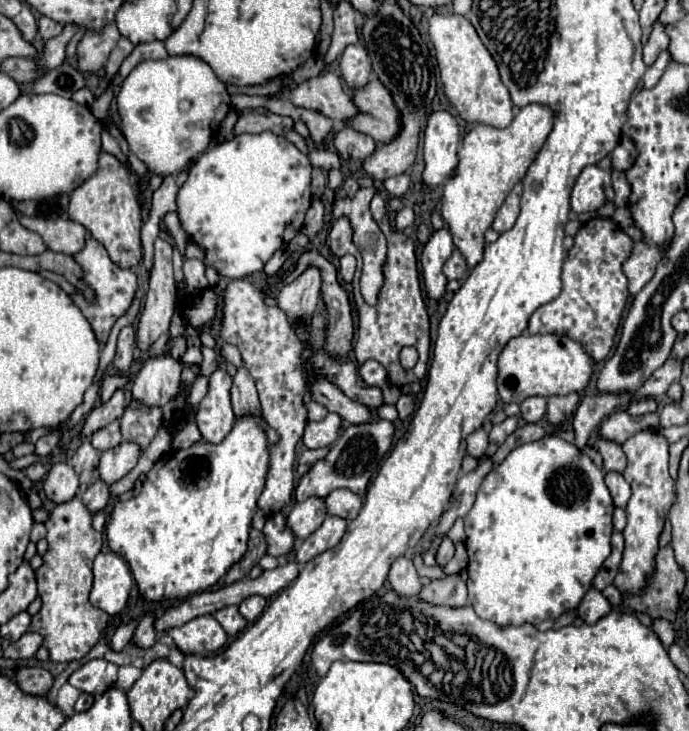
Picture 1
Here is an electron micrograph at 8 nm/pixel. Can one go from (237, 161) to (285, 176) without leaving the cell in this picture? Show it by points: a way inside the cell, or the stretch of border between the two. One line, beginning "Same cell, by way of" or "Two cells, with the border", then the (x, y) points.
Same cell, by way of (261, 165)

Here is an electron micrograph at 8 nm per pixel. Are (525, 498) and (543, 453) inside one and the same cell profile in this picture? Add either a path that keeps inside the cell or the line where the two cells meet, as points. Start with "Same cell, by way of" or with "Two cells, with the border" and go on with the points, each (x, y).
Same cell, by way of (535, 509), (543, 469)

